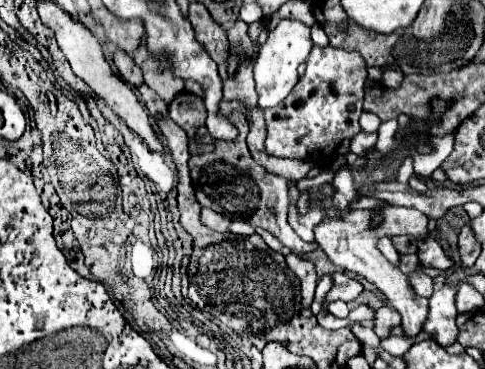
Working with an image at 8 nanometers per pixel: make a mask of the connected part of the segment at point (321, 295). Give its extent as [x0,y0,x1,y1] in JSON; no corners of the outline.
[311,275,333,314]

